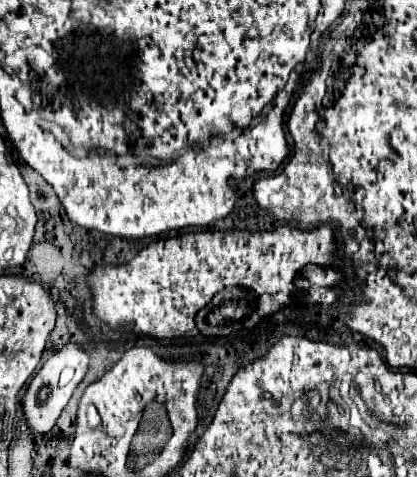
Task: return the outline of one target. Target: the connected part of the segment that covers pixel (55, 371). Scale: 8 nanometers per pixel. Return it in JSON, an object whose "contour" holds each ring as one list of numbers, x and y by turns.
{"contour":[[67,345,59,351,51,351,49,359,45,361,45,365,41,367,41,371,33,377,33,381,27,387,27,393,23,397,23,415,25,415,25,423,29,427,31,433,35,435,45,435,49,433,61,411,65,409,65,405,69,403,75,387,81,383,81,379,87,373,87,365,89,365,89,351,81,349,77,345]]}

